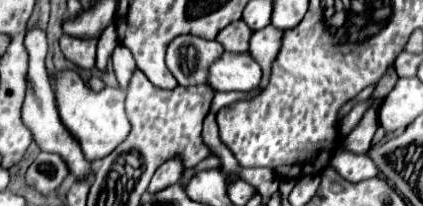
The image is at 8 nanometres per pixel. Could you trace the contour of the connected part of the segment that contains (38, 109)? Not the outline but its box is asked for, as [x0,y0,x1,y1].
[22,30,92,180]

